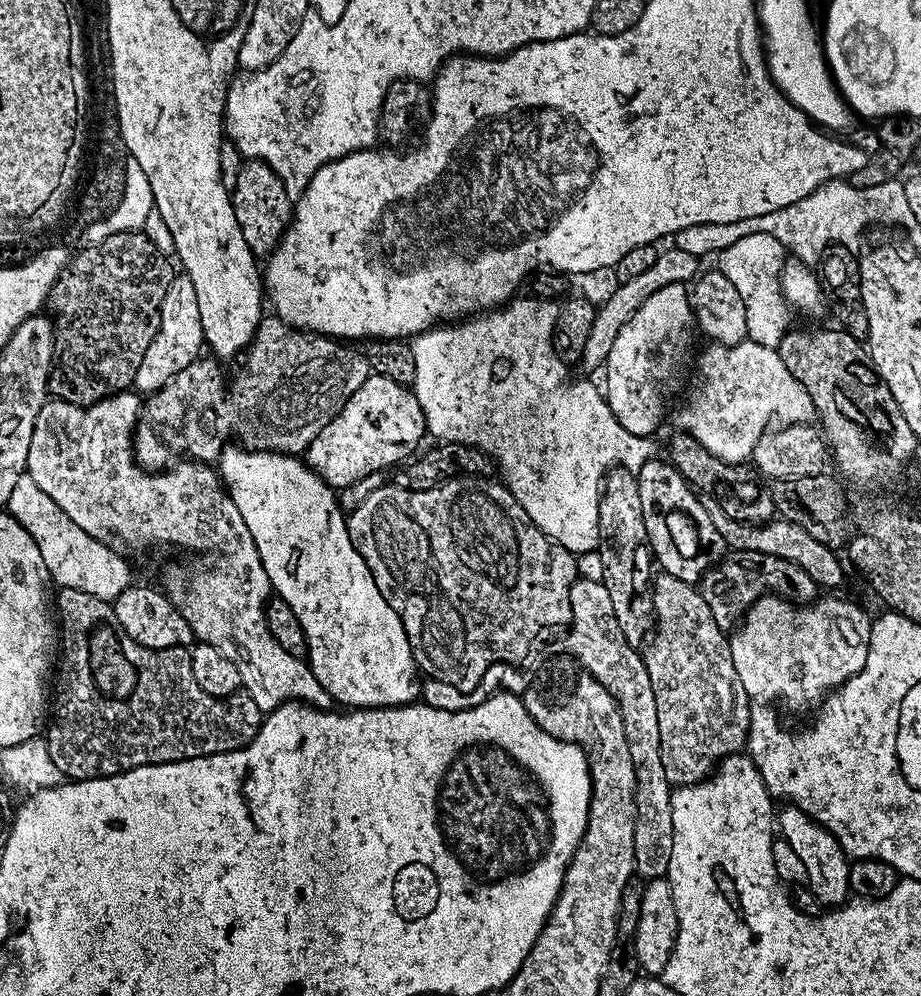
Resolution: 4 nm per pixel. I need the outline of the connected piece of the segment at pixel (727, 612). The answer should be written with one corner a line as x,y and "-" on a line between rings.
731,551
708,569
698,587
706,606
710,606
710,614
714,614
714,622
725,630
735,629
759,596
775,594
793,602
811,602
818,596
816,583
798,564
760,551

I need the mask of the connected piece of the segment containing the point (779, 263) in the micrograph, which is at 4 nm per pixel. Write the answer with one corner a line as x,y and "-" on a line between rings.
750,234
734,242
734,246
726,246
718,254
718,270
726,278
738,294
742,294
742,302
746,306
746,326
748,339
758,342
758,346
779,349
784,333
789,331
786,303
780,291
780,273
786,263
786,249
770,234

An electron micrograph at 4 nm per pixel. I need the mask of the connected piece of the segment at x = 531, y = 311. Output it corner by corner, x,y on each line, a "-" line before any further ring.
516,298
507,305
506,310
492,310
487,314
477,315
469,319
465,328
452,328
456,326
433,326
427,332
421,332
419,336
411,341
410,347
414,354
414,363
417,370
416,376
410,385
416,393
418,402
422,406
424,415
424,426
429,437
437,436
437,441
445,444
466,444
469,448
474,448
482,452
487,452
492,457
503,483
514,494
514,498
526,510
526,514
554,542
558,542
566,550
573,554
580,552
595,553
600,546
600,527
598,526
599,500
601,497
601,484
609,469
620,465
622,467
638,470
646,461
653,459
657,455
655,439
646,436
635,436
630,434
614,418
610,410
605,393
600,392
588,380
580,380
573,386
572,392
560,392
560,387
564,384
564,372
566,366
556,356
556,351
552,345
552,331
558,311
557,305
551,300
529,298
530,300
520,300

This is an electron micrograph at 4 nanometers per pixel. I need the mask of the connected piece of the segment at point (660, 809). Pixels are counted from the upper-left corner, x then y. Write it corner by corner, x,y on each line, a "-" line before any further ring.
577,579
570,590
570,604
573,606
574,652
580,655
587,675
594,676
613,698
622,714
622,730
626,730
626,746
630,746
630,758
636,763
636,825
634,826
634,862
635,875
645,881
667,877
670,866
670,854
674,850
674,822
672,821
673,785
662,770
662,746
658,734
658,706
654,698
654,686
650,686
650,674
644,665
643,655
637,645
626,642
618,618
614,618
614,606
610,603
610,593
599,579

